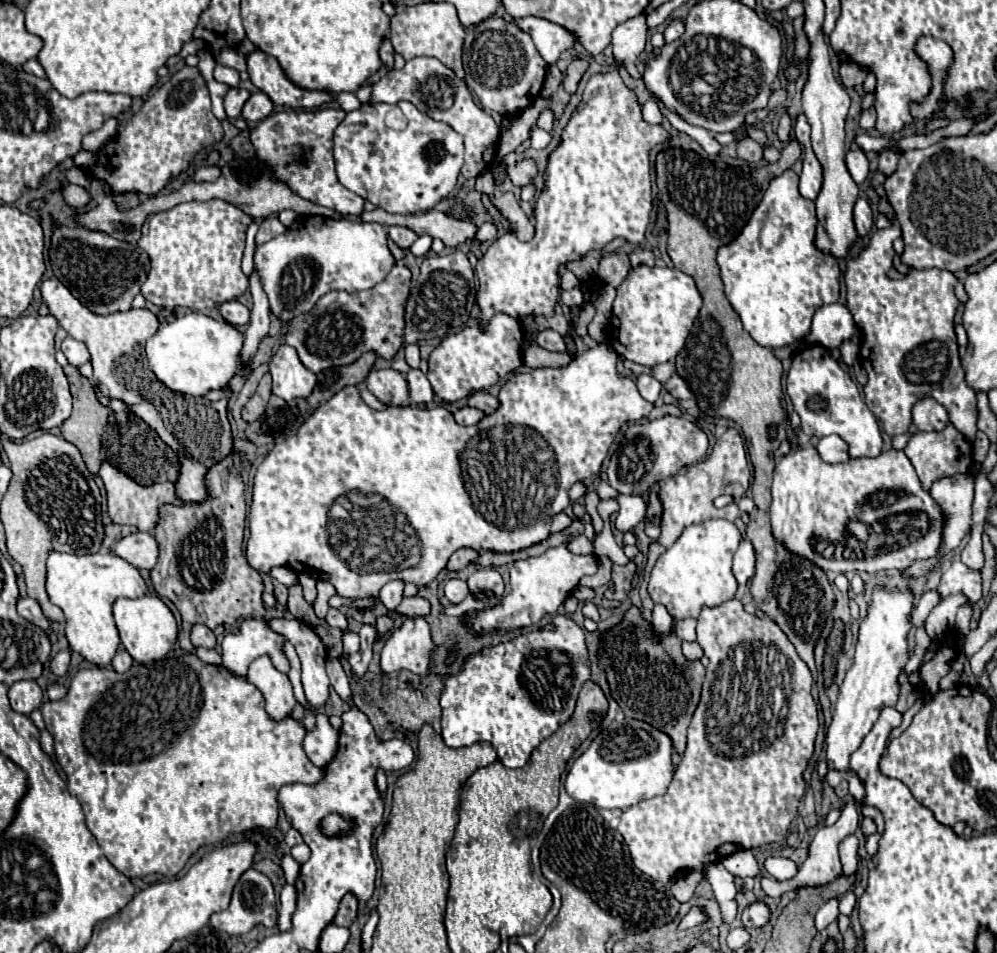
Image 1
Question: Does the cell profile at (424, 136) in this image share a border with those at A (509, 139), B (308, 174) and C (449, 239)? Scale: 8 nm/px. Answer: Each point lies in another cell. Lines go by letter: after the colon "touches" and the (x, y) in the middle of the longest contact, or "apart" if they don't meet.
A: apart
B: touches (335, 163)
C: touches (403, 213)

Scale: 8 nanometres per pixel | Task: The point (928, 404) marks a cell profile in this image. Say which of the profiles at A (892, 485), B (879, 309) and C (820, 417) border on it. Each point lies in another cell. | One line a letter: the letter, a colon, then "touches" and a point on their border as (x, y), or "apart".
A: apart
B: touches (932, 399)
C: apart

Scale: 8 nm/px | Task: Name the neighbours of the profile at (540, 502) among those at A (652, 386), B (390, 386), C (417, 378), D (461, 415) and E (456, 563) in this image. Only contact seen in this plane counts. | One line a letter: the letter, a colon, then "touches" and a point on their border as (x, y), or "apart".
A: touches (640, 393)
B: touches (399, 405)
C: touches (421, 406)
D: touches (465, 426)
E: touches (459, 549)

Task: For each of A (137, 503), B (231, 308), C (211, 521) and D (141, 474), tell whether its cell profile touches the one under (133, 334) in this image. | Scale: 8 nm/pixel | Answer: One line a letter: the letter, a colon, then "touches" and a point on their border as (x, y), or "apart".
A: touches (176, 494)
B: apart
C: touches (205, 481)
D: touches (164, 443)

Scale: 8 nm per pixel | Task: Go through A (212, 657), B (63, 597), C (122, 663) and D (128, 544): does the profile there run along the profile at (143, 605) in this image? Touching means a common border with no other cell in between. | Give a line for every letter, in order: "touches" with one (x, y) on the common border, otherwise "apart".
A: apart
B: touches (113, 615)
C: touches (128, 653)
D: apart

